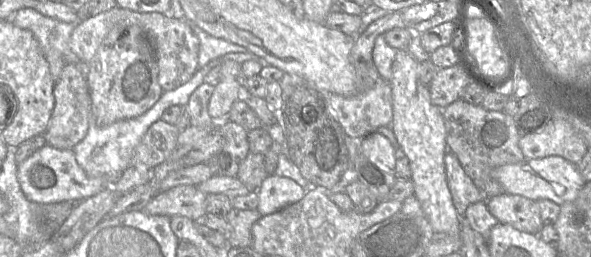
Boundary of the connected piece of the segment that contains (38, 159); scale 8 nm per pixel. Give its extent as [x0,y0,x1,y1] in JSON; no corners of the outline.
[17,144,116,204]

